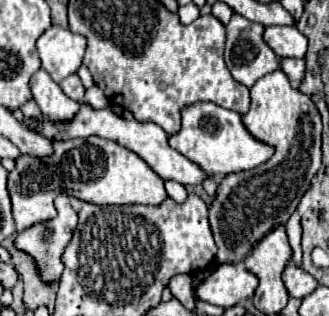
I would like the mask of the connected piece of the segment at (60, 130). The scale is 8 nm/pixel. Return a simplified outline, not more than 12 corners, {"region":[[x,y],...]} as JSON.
{"region":[[81,101],[71,121],[25,117],[49,141],[91,137],[137,153],[161,179],[197,185],[205,171],[151,121]]}

